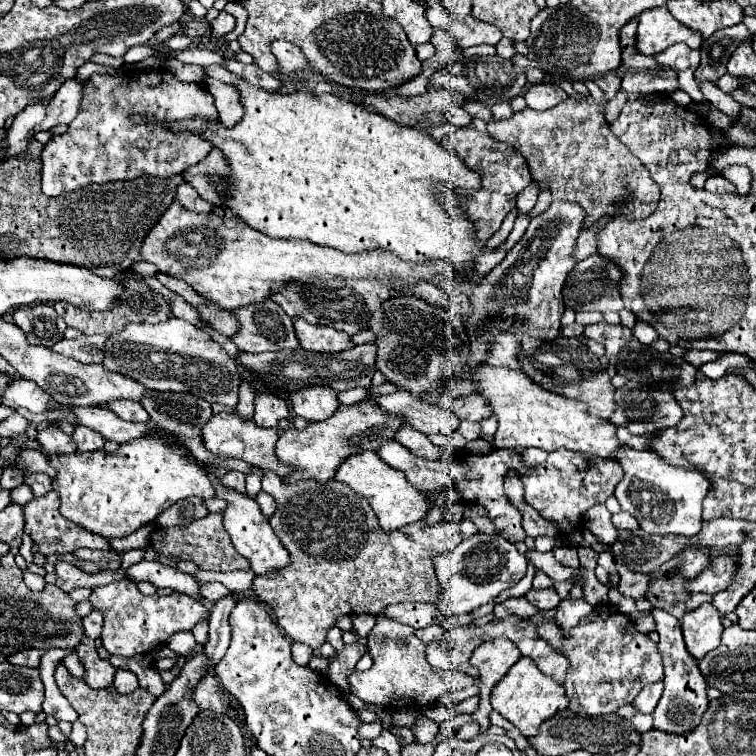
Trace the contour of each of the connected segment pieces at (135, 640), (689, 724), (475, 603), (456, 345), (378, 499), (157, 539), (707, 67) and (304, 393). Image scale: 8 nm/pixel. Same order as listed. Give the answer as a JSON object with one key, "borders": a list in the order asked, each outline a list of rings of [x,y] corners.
{"borders":[[[[128,579],[94,587],[88,601],[92,603],[92,609],[98,609],[104,617],[102,645],[112,655],[126,658],[148,653],[159,645],[164,646],[170,635],[178,631],[191,631],[196,623],[208,619],[208,609],[202,607],[192,597],[182,595],[182,593],[172,593],[168,597],[158,597],[158,595],[146,597]]],[[[652,609],[652,617],[656,619],[656,631],[660,635],[658,651],[664,659],[664,693],[652,713],[654,729],[666,731],[666,733],[686,733],[698,725],[706,707],[710,705],[710,699],[706,695],[708,683],[698,669],[698,661],[690,657],[690,653],[686,653],[680,621],[660,609]]],[[[476,533],[470,539],[462,541],[456,549],[436,555],[434,569],[440,583],[440,601],[436,603],[436,609],[442,615],[452,617],[470,613],[480,605],[496,599],[504,589],[516,585],[526,575],[528,559],[500,535]]],[[[396,297],[386,301],[380,311],[372,315],[368,329],[378,335],[376,367],[388,381],[402,385],[412,395],[420,395],[438,385],[444,373],[466,367],[470,349],[462,317],[454,313],[450,315],[444,307],[436,307],[414,297]]],[[[364,451],[360,455],[348,457],[338,467],[334,479],[350,485],[358,495],[366,497],[370,501],[370,507],[374,509],[378,521],[380,521],[380,527],[384,531],[388,531],[388,533],[394,531],[394,529],[398,529],[398,527],[404,527],[408,523],[420,521],[430,511],[426,495],[420,489],[416,489],[414,485],[410,485],[406,481],[406,477],[404,477],[402,471],[398,471],[398,469],[386,465],[382,459],[378,459],[378,453]]],[[[210,513],[204,519],[198,519],[186,527],[156,527],[150,535],[150,545],[166,557],[176,557],[176,559],[190,559],[194,561],[200,569],[206,571],[236,571],[236,569],[244,569],[248,571],[250,565],[248,561],[236,553],[230,535],[226,533],[226,529],[222,527],[222,515],[220,513]]],[[[744,23],[726,27],[722,31],[716,31],[714,35],[710,35],[710,39],[706,39],[704,45],[700,47],[702,61],[694,73],[694,79],[696,81],[706,79],[706,81],[718,85],[718,79],[726,73],[726,63],[728,63],[730,55],[734,53],[734,49],[742,41],[750,41],[750,39],[752,39],[752,35]]],[[[326,385],[304,387],[290,395],[292,411],[306,421],[324,421],[338,409],[338,393]]]]}

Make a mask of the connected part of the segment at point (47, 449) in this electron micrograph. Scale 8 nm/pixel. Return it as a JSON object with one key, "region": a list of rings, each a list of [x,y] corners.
{"region":[[[52,427],[40,429],[38,435],[36,435],[36,441],[38,441],[40,453],[44,457],[60,455],[60,453],[74,453],[76,451],[76,443],[72,441],[72,437],[66,435],[64,431],[60,431],[60,429],[52,429]]]}

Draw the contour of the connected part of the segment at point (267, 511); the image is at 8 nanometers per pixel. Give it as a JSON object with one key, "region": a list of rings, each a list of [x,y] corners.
{"region":[[[260,491],[260,493],[256,495],[256,501],[258,501],[264,517],[270,517],[270,515],[276,511],[276,501],[274,501],[270,495],[266,495],[264,491]]]}

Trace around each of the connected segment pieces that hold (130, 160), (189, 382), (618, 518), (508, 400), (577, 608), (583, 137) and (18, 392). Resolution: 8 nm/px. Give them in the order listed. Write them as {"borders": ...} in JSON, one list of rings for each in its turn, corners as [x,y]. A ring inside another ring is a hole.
{"borders":[[[[168,71],[136,75],[134,81],[128,75],[92,75],[84,85],[84,99],[80,103],[80,111],[76,119],[68,125],[64,135],[54,135],[40,153],[42,157],[42,191],[46,195],[62,195],[64,191],[76,191],[90,183],[108,183],[122,179],[136,179],[142,175],[168,179],[172,175],[184,173],[190,165],[202,161],[212,145],[192,133],[170,133],[166,123],[184,121],[194,117],[218,119],[218,111],[214,107],[214,97],[200,83],[182,83]],[[140,113],[146,117],[156,117],[158,125],[136,125],[130,115]]],[[[172,317],[164,323],[146,325],[130,323],[124,331],[110,335],[104,367],[122,373],[148,389],[192,393],[208,403],[220,403],[230,409],[238,403],[240,371],[234,357],[230,357],[216,341],[192,323]]],[[[616,513],[612,515],[612,523],[616,529],[626,529],[626,531],[636,531],[638,529],[638,521],[630,515],[630,513]]],[[[486,365],[474,371],[474,381],[478,383],[480,393],[490,401],[494,417],[498,419],[498,431],[494,435],[494,445],[498,449],[524,451],[528,447],[538,447],[548,453],[568,449],[602,459],[616,459],[618,451],[624,447],[616,437],[616,425],[612,421],[590,415],[586,405],[580,401],[542,389],[522,371]]],[[[566,597],[560,601],[558,609],[556,609],[556,623],[562,627],[562,629],[572,629],[582,617],[586,617],[588,613],[592,611],[592,607],[584,601],[584,597],[580,599],[572,599],[572,597]]],[[[588,97],[588,101],[566,99],[558,107],[542,113],[524,109],[514,113],[510,119],[490,121],[488,133],[496,141],[510,143],[524,155],[532,181],[540,191],[550,191],[554,199],[578,203],[584,209],[586,219],[582,229],[590,227],[590,223],[596,223],[598,219],[614,215],[626,215],[628,219],[640,221],[650,217],[658,205],[660,191],[654,185],[650,172],[628,153],[618,137],[614,137],[604,117],[604,105],[594,103],[592,97]],[[622,197],[628,201],[618,207],[618,199]]],[[[14,379],[4,395],[2,395],[2,403],[16,409],[16,407],[24,407],[30,413],[44,413],[50,407],[58,409],[62,405],[54,403],[50,395],[46,395],[34,381],[26,381],[26,379]]]]}

